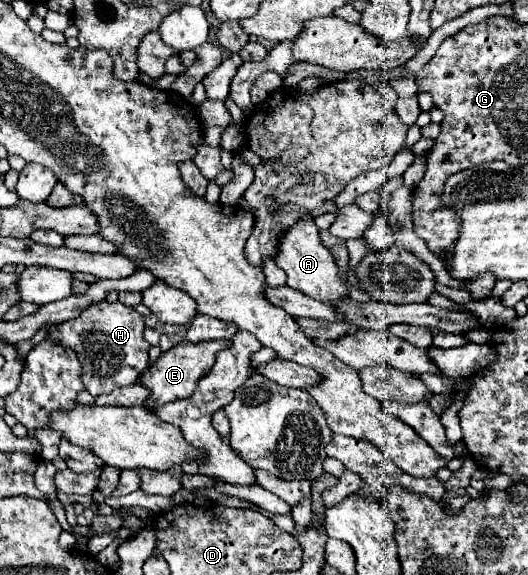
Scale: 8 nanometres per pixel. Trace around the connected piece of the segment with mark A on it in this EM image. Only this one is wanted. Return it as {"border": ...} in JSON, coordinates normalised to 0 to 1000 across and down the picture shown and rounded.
{"border":[[[576,376],[576,383],[564,383],[553,397],[545,397],[545,403],[534,410],[534,417],[527,424],[527,442],[523,442],[519,456],[542,473],[545,497],[568,504],[572,511],[580,511],[595,522],[633,529],[644,518],[655,518],[655,497],[640,483],[640,463],[633,456],[633,445],[625,442],[621,431],[610,428],[610,421],[602,414],[602,397],[598,397],[591,376]]]}

